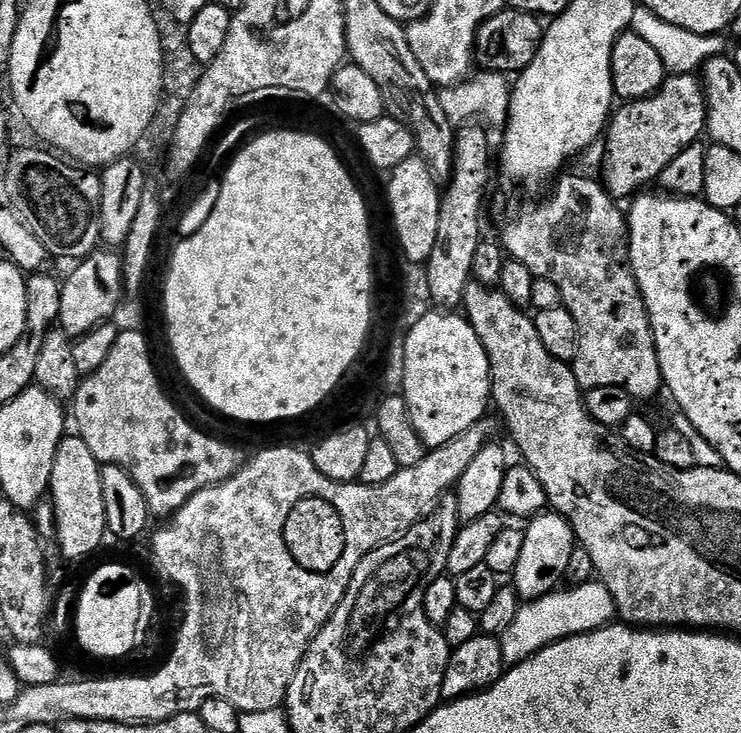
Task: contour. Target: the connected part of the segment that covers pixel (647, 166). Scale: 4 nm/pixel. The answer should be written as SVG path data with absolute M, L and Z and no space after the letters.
M672 74L665 79L659 92L641 100L629 100L621 103L613 111L603 139L604 162L602 165L602 183L604 188L617 201L624 202L635 197L648 183L659 181L662 170L682 154L684 148L697 143L705 135L708 123L708 102L704 97L701 77L696 74Z

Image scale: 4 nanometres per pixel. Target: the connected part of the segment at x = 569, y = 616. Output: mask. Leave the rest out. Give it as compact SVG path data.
M591 582L576 587L561 587L542 598L521 603L514 623L498 637L502 646L502 658L505 665L520 664L546 646L557 644L559 640L607 628L613 623L615 616L614 598L604 584Z

